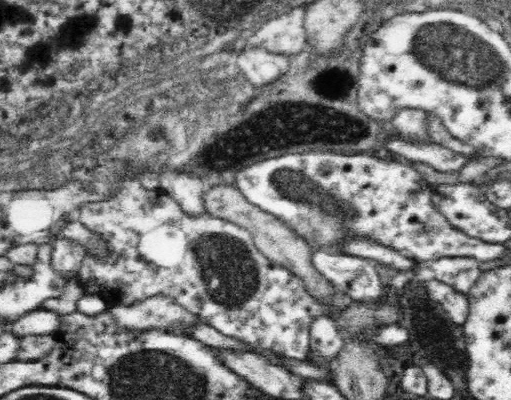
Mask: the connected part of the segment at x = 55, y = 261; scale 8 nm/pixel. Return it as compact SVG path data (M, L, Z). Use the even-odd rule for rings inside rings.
M56 238L50 242L50 263L62 278L71 280L80 271L85 258L85 248L72 239Z

